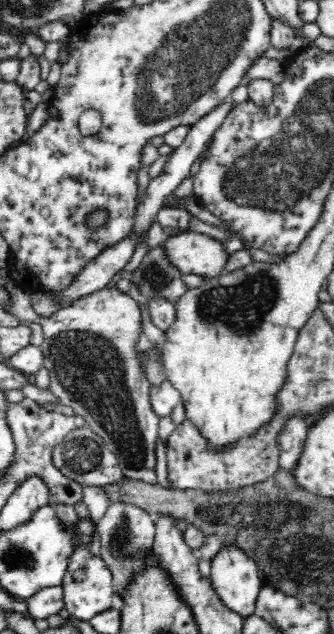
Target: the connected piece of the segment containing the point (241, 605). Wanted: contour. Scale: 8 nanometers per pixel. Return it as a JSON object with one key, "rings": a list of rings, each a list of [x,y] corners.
{"rings":[[[221,549],[211,562],[211,576],[213,587],[224,601],[224,604],[244,618],[255,614],[258,595],[264,586],[254,561],[240,549]]]}

